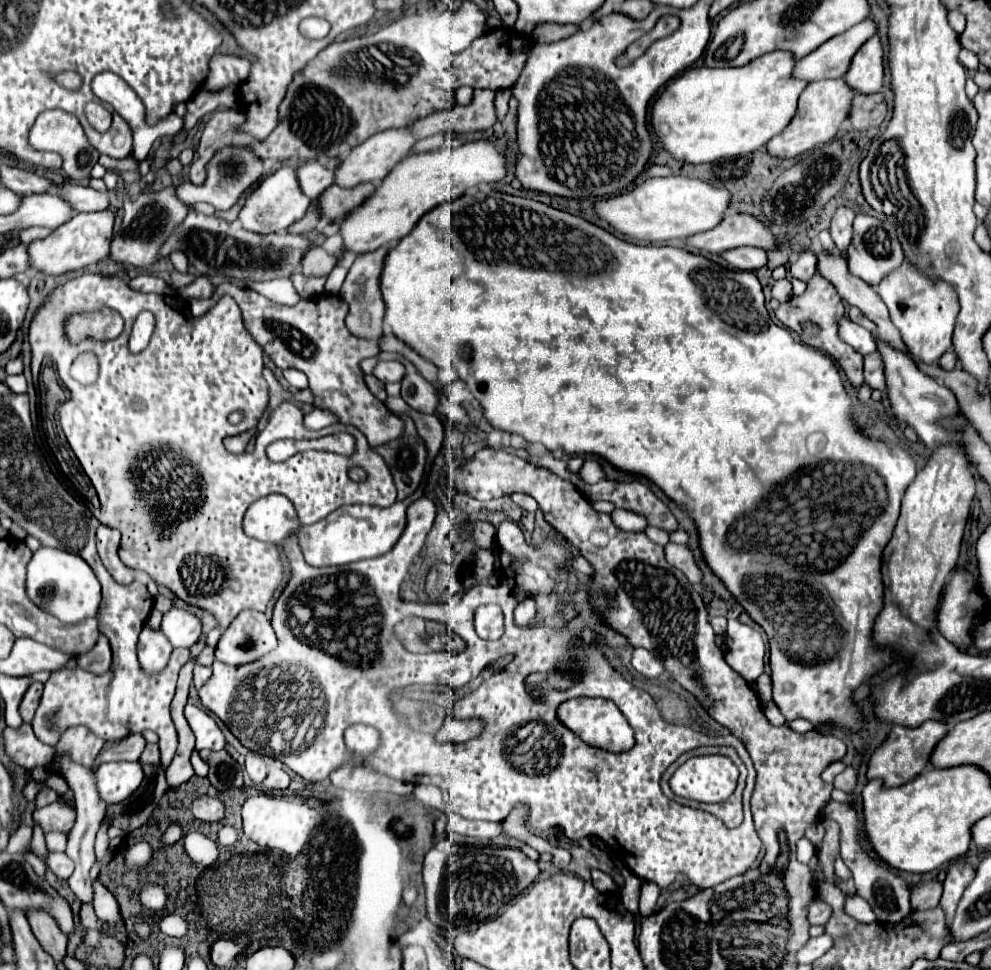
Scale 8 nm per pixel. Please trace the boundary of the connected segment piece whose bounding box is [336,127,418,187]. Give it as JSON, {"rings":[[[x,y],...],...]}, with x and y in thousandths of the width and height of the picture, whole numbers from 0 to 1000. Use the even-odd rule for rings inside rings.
{"rings":[[[414,131],[390,133],[390,135],[375,139],[365,149],[357,152],[355,158],[343,168],[343,172],[339,176],[339,189],[345,193],[357,193],[357,191],[365,191],[365,189],[383,189],[416,156],[420,145],[422,143],[418,141]]]}

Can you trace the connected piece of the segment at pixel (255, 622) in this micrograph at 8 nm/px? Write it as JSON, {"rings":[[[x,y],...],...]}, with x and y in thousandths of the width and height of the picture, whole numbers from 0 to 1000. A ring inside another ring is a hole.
{"rings":[[[244,630],[218,665],[218,679],[228,686],[248,686],[279,669],[272,638],[262,630]]]}

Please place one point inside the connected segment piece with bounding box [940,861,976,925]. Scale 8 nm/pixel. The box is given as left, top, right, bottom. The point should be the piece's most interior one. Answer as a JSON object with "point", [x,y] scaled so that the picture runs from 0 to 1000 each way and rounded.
{"point":[969,901]}

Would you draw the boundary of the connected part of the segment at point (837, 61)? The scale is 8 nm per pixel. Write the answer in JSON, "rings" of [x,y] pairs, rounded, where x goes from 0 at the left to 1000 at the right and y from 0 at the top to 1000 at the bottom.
{"rings":[[[876,18],[870,24],[858,28],[854,34],[844,36],[829,44],[829,48],[821,51],[817,57],[805,61],[801,69],[801,77],[813,84],[825,81],[844,81],[852,79],[858,71],[860,59],[864,53],[886,32],[886,26]]]}

